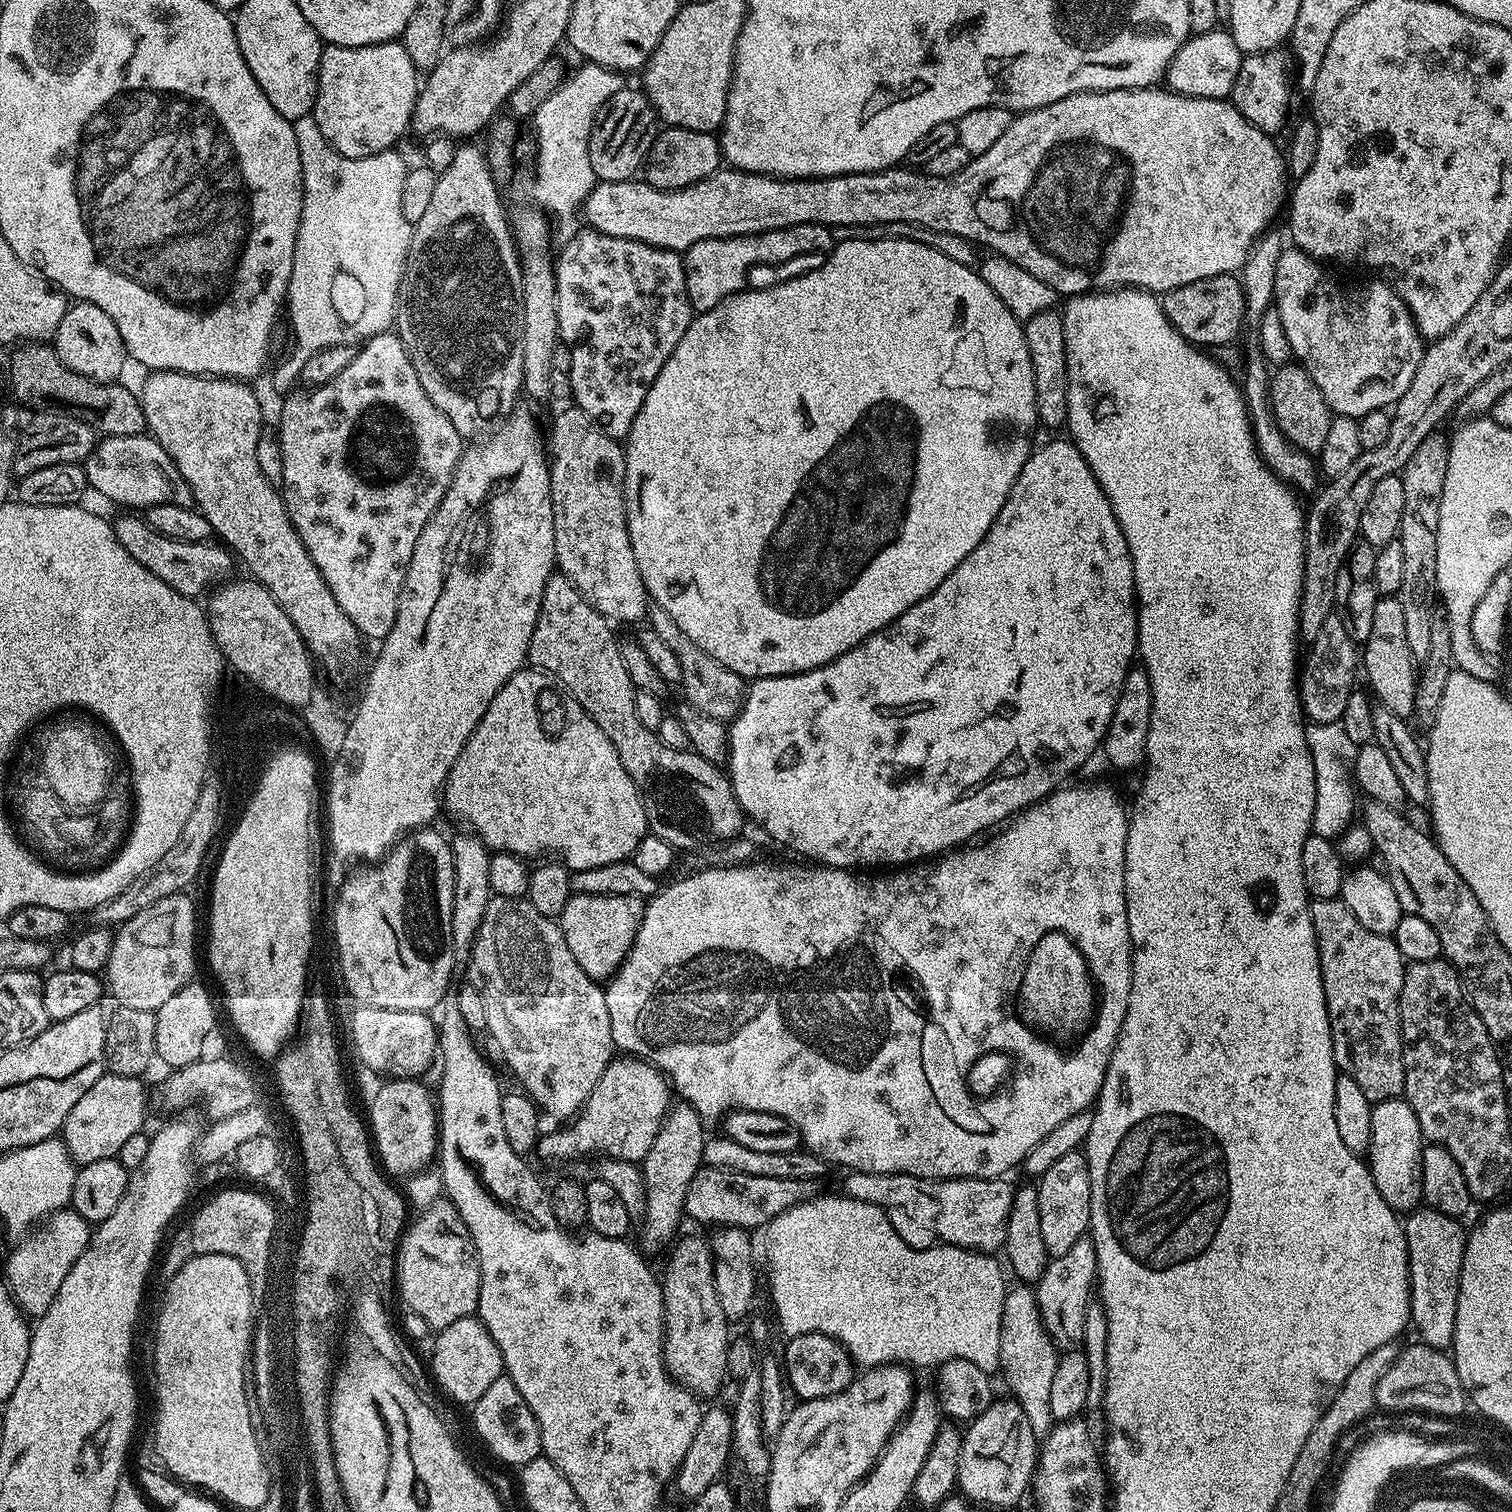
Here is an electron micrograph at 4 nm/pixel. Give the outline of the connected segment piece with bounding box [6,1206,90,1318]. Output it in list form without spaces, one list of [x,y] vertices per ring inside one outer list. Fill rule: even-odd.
[[[69,1206],[53,1212],[35,1231],[21,1239],[25,1240],[13,1250],[8,1258],[6,1283],[8,1291],[12,1293],[12,1299],[15,1300],[25,1317],[38,1318],[46,1314],[46,1310],[50,1310],[50,1302],[58,1298],[58,1289],[61,1288],[62,1282],[66,1282],[66,1274],[70,1274],[74,1262],[82,1258],[88,1245],[89,1235],[88,1221],[83,1220]]]

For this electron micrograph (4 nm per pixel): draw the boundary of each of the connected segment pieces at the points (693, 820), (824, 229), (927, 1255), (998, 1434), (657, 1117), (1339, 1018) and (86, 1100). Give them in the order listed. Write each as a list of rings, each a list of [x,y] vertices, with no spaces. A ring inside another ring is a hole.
[[[554,574],[546,582],[546,590],[542,594],[542,606],[536,629],[530,638],[527,663],[556,677],[568,695],[584,707],[585,714],[594,718],[598,726],[602,726],[602,734],[606,734],[606,738],[614,742],[614,750],[618,750],[618,758],[622,758],[626,774],[630,774],[645,799],[644,808],[648,812],[651,835],[666,838],[666,842],[670,842],[677,850],[700,848],[703,844],[714,843],[715,840],[727,842],[739,837],[740,823],[745,823],[746,817],[740,811],[740,803],[736,801],[727,775],[717,765],[706,762],[706,758],[694,751],[670,750],[670,746],[666,746],[666,742],[662,742],[656,733],[638,722],[638,714],[634,714],[637,690],[630,682],[630,674],[626,674],[626,666],[622,666],[618,636],[612,633],[612,628],[608,619],[598,610],[594,610],[594,606],[586,602],[586,598],[568,579]]]
[[[803,224],[789,228],[776,228],[757,236],[731,236],[703,240],[683,253],[686,290],[692,303],[693,313],[708,312],[727,296],[732,296],[745,287],[744,279],[751,268],[759,264],[788,264],[799,256],[827,254],[834,247],[833,229],[823,224]]]
[[[817,1195],[766,1225],[775,1323],[778,1328],[780,1323],[785,1337],[811,1332],[834,1336],[848,1351],[853,1365],[861,1364],[864,1370],[884,1364],[936,1370],[952,1359],[966,1359],[986,1373],[995,1373],[1000,1367],[999,1338],[1006,1293],[1001,1261],[987,1252],[953,1248],[950,1244],[912,1248],[890,1226],[890,1218],[881,1208],[835,1195]]]
[[[1013,1398],[993,1399],[989,1407],[982,1410],[980,1415],[974,1417],[963,1429],[962,1435],[964,1441],[962,1450],[958,1454],[958,1478],[956,1479],[959,1495],[977,1506],[985,1504],[988,1508],[1014,1507],[1023,1498],[1024,1492],[1026,1496],[1029,1491],[1038,1459],[1038,1440],[1030,1428],[1029,1419],[1026,1418],[1022,1406]]]
[[[627,1054],[614,1058],[575,1119],[549,1136],[541,1135],[535,1155],[544,1160],[576,1160],[587,1152],[601,1152],[601,1157],[639,1165],[654,1146],[654,1138],[668,1115],[668,1092],[670,1096],[669,1081],[653,1064]]]
[[[1337,898],[1335,900],[1312,900],[1308,905],[1310,922],[1314,926],[1316,935],[1316,945],[1320,951],[1320,969],[1322,970],[1322,982],[1324,983],[1324,993],[1326,994],[1326,1006],[1328,1007],[1328,1021],[1332,1031],[1332,1049],[1336,1059],[1336,1067],[1345,1076],[1352,1076],[1358,1086],[1362,1086],[1362,1094],[1373,1102],[1381,1100],[1395,1100],[1404,1095],[1404,1040],[1400,1037],[1400,995],[1404,985],[1404,970],[1406,961],[1402,953],[1398,950],[1396,941],[1391,935],[1379,936],[1374,930],[1366,930],[1358,918],[1346,907],[1344,901]]]
[[[106,1074],[98,1078],[82,1098],[78,1098],[62,1129],[63,1142],[77,1165],[119,1157],[127,1139],[145,1131],[144,1119],[150,1109],[150,1092],[144,1089],[144,1082],[139,1076]]]

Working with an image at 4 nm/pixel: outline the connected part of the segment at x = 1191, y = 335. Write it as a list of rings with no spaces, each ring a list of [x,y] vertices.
[[[1232,274],[1211,276],[1210,278],[1202,278],[1198,282],[1190,282],[1186,286],[1178,286],[1174,290],[1163,293],[1162,303],[1166,318],[1172,323],[1174,330],[1178,330],[1178,334],[1182,334],[1182,338],[1186,338],[1197,346],[1207,346],[1212,349],[1218,347],[1219,344],[1228,344],[1239,334],[1240,327],[1245,327],[1246,324],[1244,287],[1240,285],[1239,279]]]

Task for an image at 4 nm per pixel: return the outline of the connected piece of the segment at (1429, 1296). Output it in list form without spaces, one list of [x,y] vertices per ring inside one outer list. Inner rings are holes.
[[[1421,1206],[1403,1221],[1408,1251],[1408,1297],[1410,1298],[1411,1327],[1423,1343],[1431,1348],[1451,1349],[1454,1326],[1458,1314],[1460,1271],[1464,1257],[1466,1228],[1454,1216],[1447,1216],[1434,1208]]]

